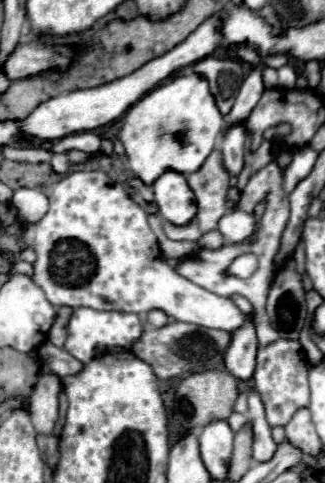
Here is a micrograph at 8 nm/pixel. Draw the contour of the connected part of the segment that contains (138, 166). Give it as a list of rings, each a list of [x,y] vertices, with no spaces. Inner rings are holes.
[[[197,73],[177,75],[159,83],[123,115],[119,139],[125,145],[125,163],[131,173],[147,185],[151,185],[167,169],[193,173],[213,151],[221,125],[223,115],[215,105],[209,83]]]

